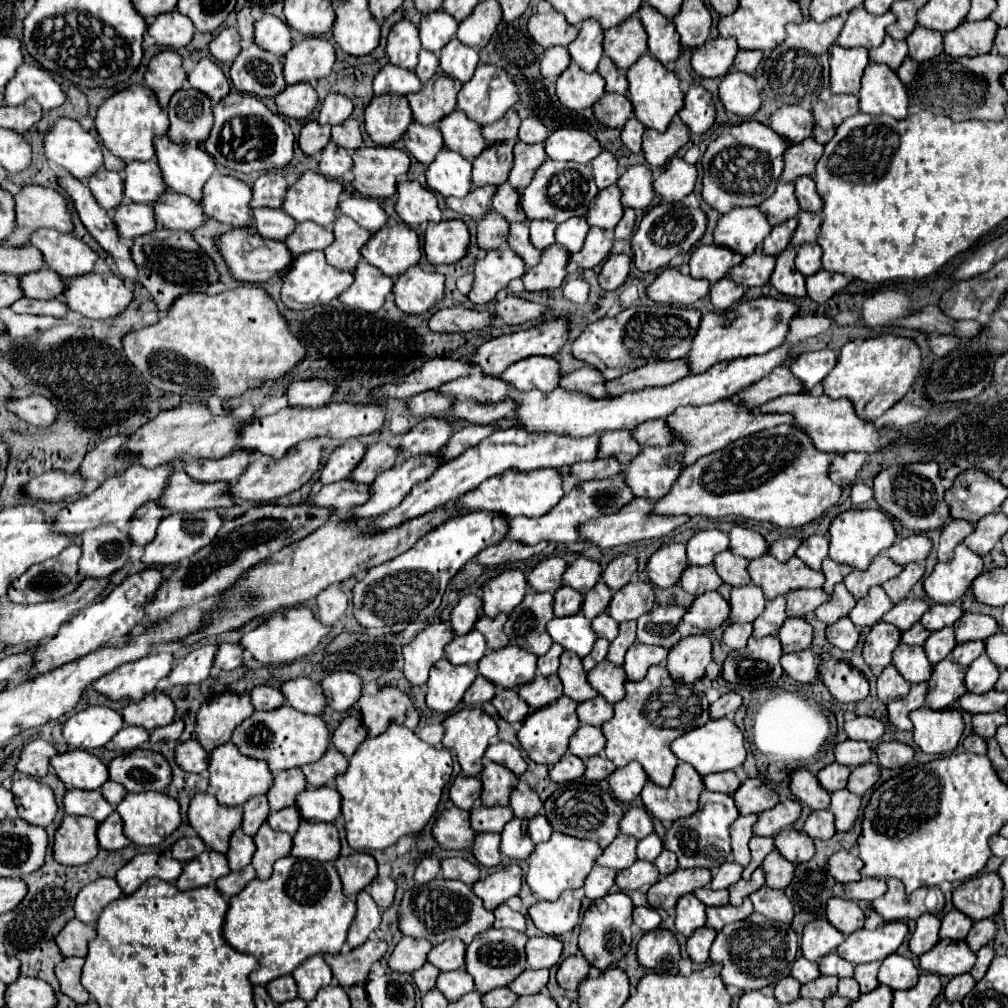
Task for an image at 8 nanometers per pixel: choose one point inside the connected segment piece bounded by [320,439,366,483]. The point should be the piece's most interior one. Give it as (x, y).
(343, 461)

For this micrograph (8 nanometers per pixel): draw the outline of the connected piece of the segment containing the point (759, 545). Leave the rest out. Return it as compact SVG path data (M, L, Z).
M734 525L728 537L730 537L730 551L734 555L754 559L756 555L764 555L768 551L768 543L764 541L764 537L750 527Z

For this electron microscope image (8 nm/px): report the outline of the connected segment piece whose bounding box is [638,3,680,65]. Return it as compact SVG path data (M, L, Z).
M642 3L638 17L648 33L648 51L664 65L672 63L680 55L680 37L676 35L674 23L654 7L648 7L648 3Z

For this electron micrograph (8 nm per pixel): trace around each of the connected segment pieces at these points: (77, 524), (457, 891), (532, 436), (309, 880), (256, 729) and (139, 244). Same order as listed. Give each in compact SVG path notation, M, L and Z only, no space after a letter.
M136 463L122 473L114 473L92 495L86 495L86 497L80 497L80 499L68 503L56 515L56 531L64 533L64 535L80 537L84 531L94 529L94 527L104 525L104 523L112 523L118 529L126 531L130 521L132 521L134 511L138 507L142 507L144 503L148 503L152 499L158 499L160 493L168 487L170 477L172 477L172 465L160 465L160 467L154 467L154 469L148 469L148 467Z
M442 877L432 879L426 885L416 885L414 889L406 891L398 909L398 917L400 917L398 927L402 935L414 939L418 937L428 939L432 945L438 945L452 937L458 937L468 945L478 933L490 929L494 923L494 915L484 909L480 899L472 893L472 889L466 883L448 881Z
M512 425L508 429L500 429L492 433L488 439L480 441L478 445L470 447L464 451L464 455L442 463L442 467L436 469L436 475L428 479L428 483L420 483L420 487L414 487L412 493L392 511L386 511L380 515L374 523L370 523L370 529L388 529L396 527L406 519L412 519L416 515L424 515L440 505L446 505L452 499L458 499L460 495L476 489L482 481L500 475L502 471L516 467L520 471L530 471L538 467L564 467L564 465L574 465L578 461L592 461L598 457L600 449L600 435L590 435L590 437L572 437L572 435L560 435L560 433L536 433L528 431L526 427Z
M294 855L282 857L274 863L274 871L270 879L260 881L252 879L244 891L234 895L228 903L228 913L224 919L224 939L238 951L250 953L258 959L258 969L250 973L250 981L254 985L266 985L268 981L292 973L304 959L320 953L338 953L346 941L348 927L356 915L356 903L342 893L340 877L334 865L314 861L314 859L298 859Z
M282 705L272 711L254 711L234 729L230 741L238 747L242 755L266 761L268 769L276 773L292 767L302 767L320 759L320 755L324 755L324 751L328 749L330 733L322 717L300 713L290 705Z
M154 229L152 233L136 237L130 251L138 267L138 283L152 295L158 311L166 311L172 299L180 297L182 293L202 293L208 285L218 281L214 263L210 261L210 257L204 255L204 251L186 231Z

